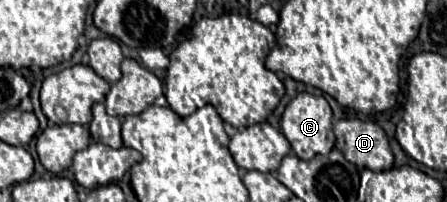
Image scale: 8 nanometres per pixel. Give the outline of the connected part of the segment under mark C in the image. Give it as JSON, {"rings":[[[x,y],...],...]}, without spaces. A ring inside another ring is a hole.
{"rings":[[[298,93],[286,107],[280,127],[282,133],[286,135],[286,139],[292,145],[292,151],[300,157],[300,159],[312,159],[314,155],[326,155],[330,153],[330,149],[334,147],[333,112],[328,105],[328,101],[320,95],[310,95],[310,93]]]}

